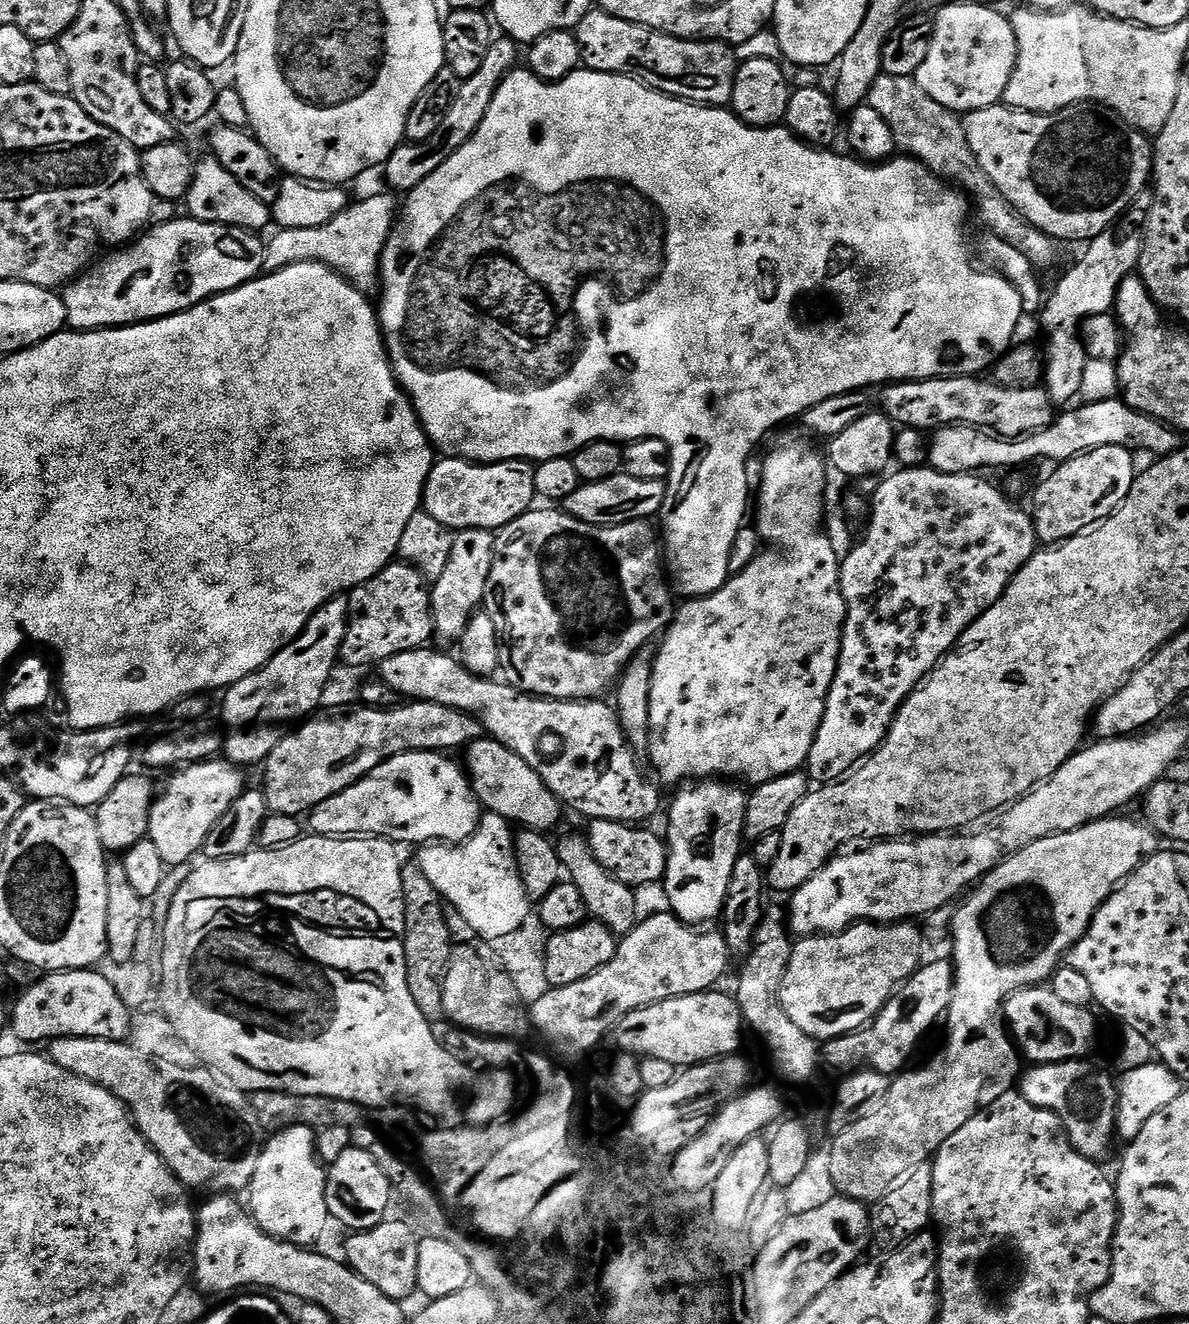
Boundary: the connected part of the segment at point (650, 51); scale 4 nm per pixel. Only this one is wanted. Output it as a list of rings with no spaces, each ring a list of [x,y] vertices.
[[[593,10],[582,18],[580,25],[575,28],[578,38],[578,50],[580,51],[580,63],[589,72],[605,72],[606,74],[618,74],[619,76],[632,76],[635,80],[640,80],[647,84],[656,92],[663,92],[666,96],[677,96],[680,100],[689,100],[691,104],[707,104],[709,106],[728,106],[732,103],[732,91],[734,90],[734,78],[738,67],[738,59],[729,45],[718,40],[684,40],[681,36],[667,36],[664,32],[655,32],[652,28],[647,28],[634,22],[626,22],[617,16],[611,16],[610,13],[603,10]]]

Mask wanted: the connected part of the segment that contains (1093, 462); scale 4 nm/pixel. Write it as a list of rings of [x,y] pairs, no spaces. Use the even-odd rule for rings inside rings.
[[[1102,446],[1081,456],[1056,464],[1053,472],[1036,488],[1030,515],[1041,545],[1055,546],[1080,536],[1108,519],[1122,506],[1138,475],[1137,457],[1132,449]]]

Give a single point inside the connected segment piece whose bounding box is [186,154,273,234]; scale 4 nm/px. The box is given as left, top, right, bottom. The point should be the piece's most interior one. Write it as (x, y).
(215, 197)

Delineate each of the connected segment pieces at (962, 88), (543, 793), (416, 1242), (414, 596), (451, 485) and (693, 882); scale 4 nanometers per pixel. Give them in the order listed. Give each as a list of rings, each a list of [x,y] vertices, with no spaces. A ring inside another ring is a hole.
[[[950,2],[935,13],[930,54],[915,80],[934,102],[957,114],[977,112],[1003,101],[1018,58],[1018,38],[1007,15],[984,4]]]
[[[485,738],[468,745],[463,756],[472,790],[487,811],[506,818],[521,829],[551,833],[551,828],[560,820],[561,802],[548,789],[546,782],[542,782],[540,775],[526,762],[522,762],[522,758],[518,758],[518,754],[494,739]]]
[[[388,1218],[374,1229],[357,1231],[348,1237],[350,1237],[349,1240],[344,1244],[343,1259],[348,1267],[362,1278],[366,1278],[370,1286],[378,1286],[382,1294],[397,1302],[404,1302],[411,1292],[417,1291],[420,1240],[415,1230],[406,1221]]]
[[[393,562],[348,596],[348,629],[340,647],[340,660],[350,667],[368,670],[394,654],[418,650],[433,639],[436,627],[432,617],[430,584],[418,569]]]
[[[440,458],[430,470],[430,478],[426,478],[422,508],[435,521],[456,532],[477,528],[495,533],[533,507],[537,499],[535,473],[535,467],[526,460],[474,464],[470,460]]]
[[[712,778],[681,787],[668,812],[666,843],[670,851],[662,889],[668,895],[667,907],[672,915],[689,926],[708,926],[711,920],[719,921],[724,915],[731,875],[742,853],[740,840],[744,836],[749,797],[747,791],[735,786],[740,787]]]

